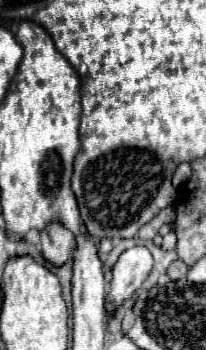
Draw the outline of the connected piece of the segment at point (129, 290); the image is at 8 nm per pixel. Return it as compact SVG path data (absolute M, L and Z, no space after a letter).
M135 245L121 253L113 267L111 275L111 291L107 295L107 311L113 311L117 305L121 305L125 299L129 299L135 289L141 287L141 283L149 277L153 269L153 257L151 251L145 245Z

